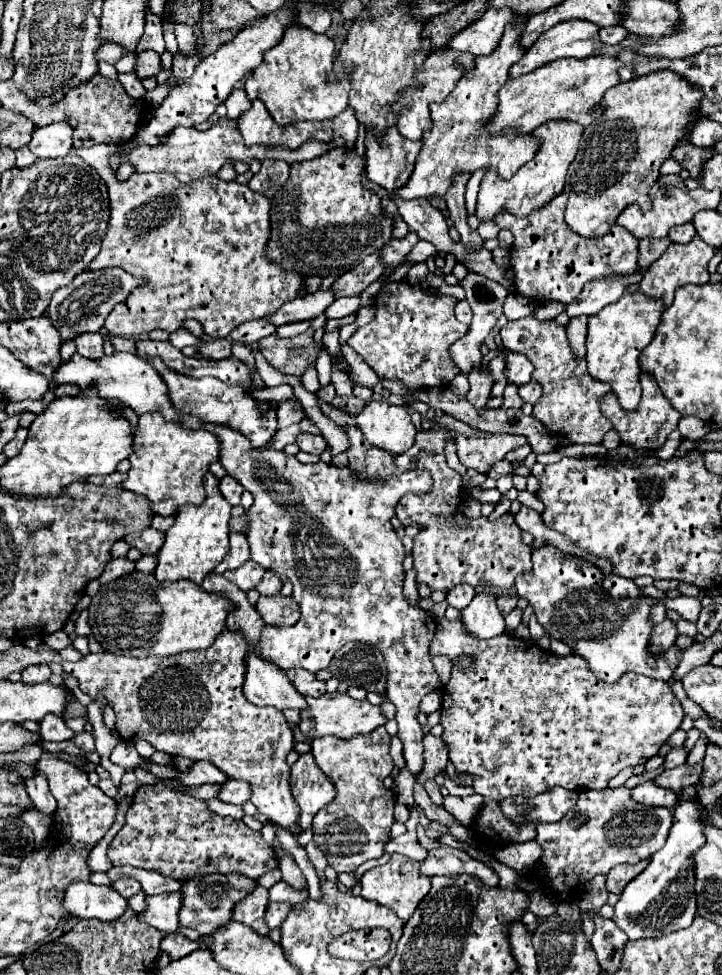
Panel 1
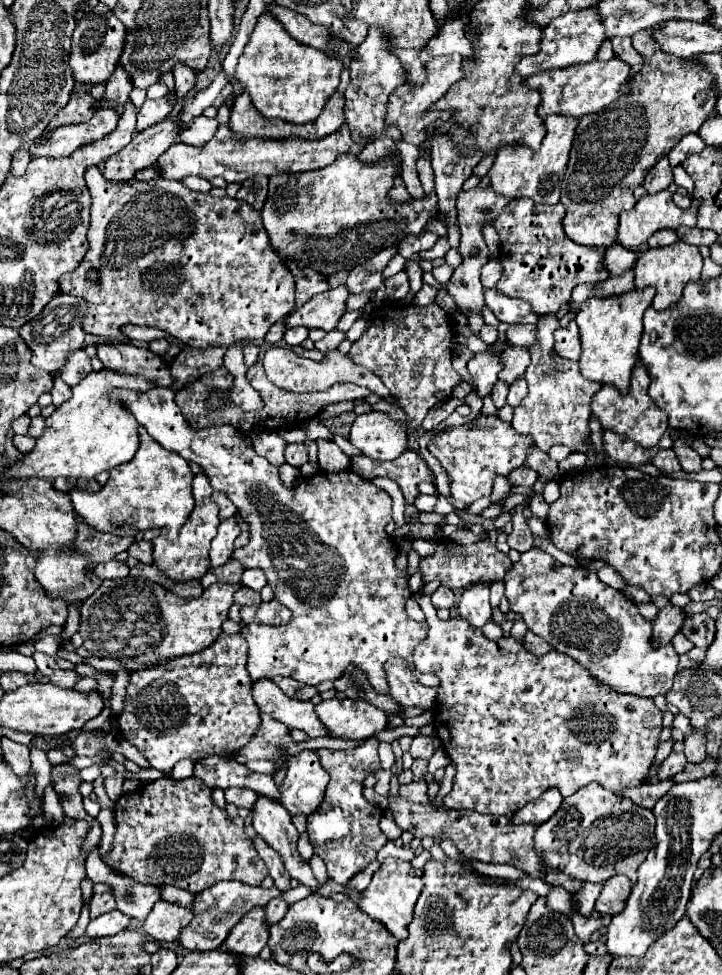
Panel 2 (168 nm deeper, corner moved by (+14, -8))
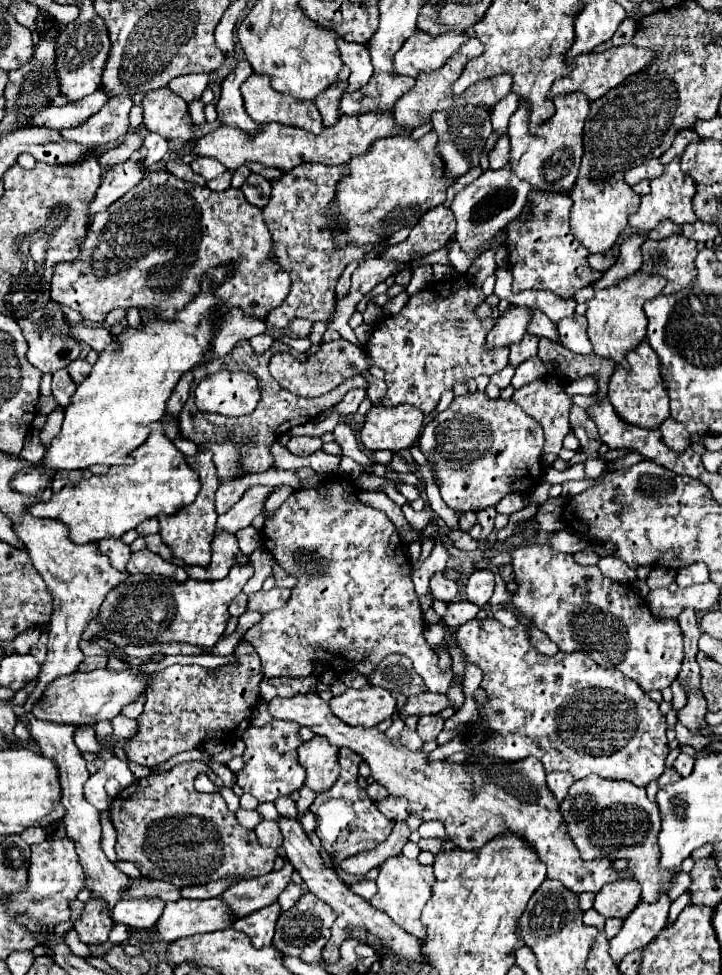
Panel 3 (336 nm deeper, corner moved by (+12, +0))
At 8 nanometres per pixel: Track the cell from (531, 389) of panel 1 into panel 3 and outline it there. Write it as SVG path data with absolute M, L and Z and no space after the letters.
M531 358L531 360L523 362L521 366L517 366L515 376L513 376L513 380L511 380L511 386L513 386L515 390L519 390L519 388L525 386L527 382L533 382L533 380L537 380L539 376L545 376L545 374L547 374L545 362L543 362L541 358Z

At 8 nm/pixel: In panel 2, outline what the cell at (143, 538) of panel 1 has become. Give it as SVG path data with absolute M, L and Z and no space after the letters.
M137 540L131 548L129 548L129 556L135 556L139 562L143 564L153 564L153 546L151 542L145 540Z

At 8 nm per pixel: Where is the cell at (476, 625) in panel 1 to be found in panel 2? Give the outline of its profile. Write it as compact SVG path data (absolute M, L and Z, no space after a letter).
M477 584L467 588L459 600L459 616L469 620L473 628L483 628L483 624L487 624L491 618L489 586Z

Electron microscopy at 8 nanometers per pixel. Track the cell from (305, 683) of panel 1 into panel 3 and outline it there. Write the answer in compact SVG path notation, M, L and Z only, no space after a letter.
M265 678L261 682L261 696L271 702L277 696L295 696L295 694L307 694L317 690L317 678Z

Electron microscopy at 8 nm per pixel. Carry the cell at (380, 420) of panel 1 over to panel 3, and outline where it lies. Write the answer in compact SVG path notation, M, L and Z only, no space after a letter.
M407 404L403 406L371 406L361 428L361 442L367 450L401 452L419 438L423 414Z

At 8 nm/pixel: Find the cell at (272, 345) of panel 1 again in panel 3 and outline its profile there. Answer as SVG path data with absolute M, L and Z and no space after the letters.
M355 376L351 380L347 380L345 384L339 384L337 388L333 388L331 392L327 392L325 396L319 396L319 398L301 398L301 396L295 396L289 392L289 398L285 398L285 392L275 380L269 380L269 382L261 382L259 384L261 388L261 400L257 404L257 408L249 414L249 416L239 416L239 418L227 418L225 420L225 428L209 428L209 430L197 430L193 428L191 420L187 418L179 418L179 426L181 426L181 432L185 438L189 438L191 442L195 444L203 444L203 442L223 442L227 436L233 436L235 444L239 444L239 450L243 452L243 466L249 470L249 472L265 472L273 466L273 456L269 454L269 444L285 434L287 430L291 430L293 426L299 426L299 424L305 424L309 420L313 420L319 412L325 412L327 408L335 406L351 388L369 388L369 382L363 378L363 376Z

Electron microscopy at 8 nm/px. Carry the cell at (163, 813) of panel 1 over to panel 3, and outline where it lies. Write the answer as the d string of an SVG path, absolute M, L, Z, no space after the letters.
M183 762L165 774L151 774L147 778L135 780L123 792L119 792L111 804L111 820L117 830L117 858L133 862L143 876L171 882L179 888L191 884L207 884L221 878L257 878L273 870L277 852L259 846L255 832L245 830L235 814L227 808L221 792L201 794L195 790L193 780L199 772L205 772L217 788L221 788L221 778L205 762Z

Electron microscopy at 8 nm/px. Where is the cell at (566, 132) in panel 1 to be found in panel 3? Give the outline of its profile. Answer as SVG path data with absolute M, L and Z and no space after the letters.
M575 92L571 96L557 96L555 100L555 114L535 136L527 132L527 112L523 108L517 108L517 112L509 120L509 140L511 140L511 152L509 152L509 168L515 176L521 180L529 182L537 190L547 190L547 192L567 192L577 176L581 156L583 156L583 142L581 142L581 132L583 132L583 122L589 112L589 100L581 94Z

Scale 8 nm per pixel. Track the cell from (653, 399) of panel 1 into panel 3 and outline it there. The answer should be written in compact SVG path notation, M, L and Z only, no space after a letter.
M643 340L635 350L627 354L627 362L629 362L629 372L623 370L623 366L615 366L615 372L609 378L607 398L615 408L615 412L619 414L619 418L625 420L627 424L645 430L657 430L669 418L669 396L659 374L659 358L655 350Z

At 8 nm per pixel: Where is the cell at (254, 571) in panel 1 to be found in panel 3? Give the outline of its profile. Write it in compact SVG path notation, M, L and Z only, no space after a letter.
M223 532L223 536L213 538L213 554L211 554L211 562L209 562L207 568L185 566L181 560L173 560L173 562L181 564L187 570L189 578L195 578L195 580L221 580L223 576L227 576L227 572L233 566L249 564L249 558L239 550L235 534L225 534Z

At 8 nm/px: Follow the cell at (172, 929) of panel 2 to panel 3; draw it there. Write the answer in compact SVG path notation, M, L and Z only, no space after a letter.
M181 898L177 902L165 902L163 914L159 916L155 930L159 932L161 940L173 942L193 934L223 930L231 926L233 920L235 916L231 916L229 908L219 898L209 900Z

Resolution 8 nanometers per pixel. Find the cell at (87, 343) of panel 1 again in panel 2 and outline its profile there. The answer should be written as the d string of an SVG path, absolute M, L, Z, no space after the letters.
M81 348L81 350L69 354L69 360L67 360L65 368L59 372L59 376L61 376L61 380L63 380L65 384L75 386L75 384L79 384L91 370L93 370L93 368L91 368L89 356L87 356L87 352Z

